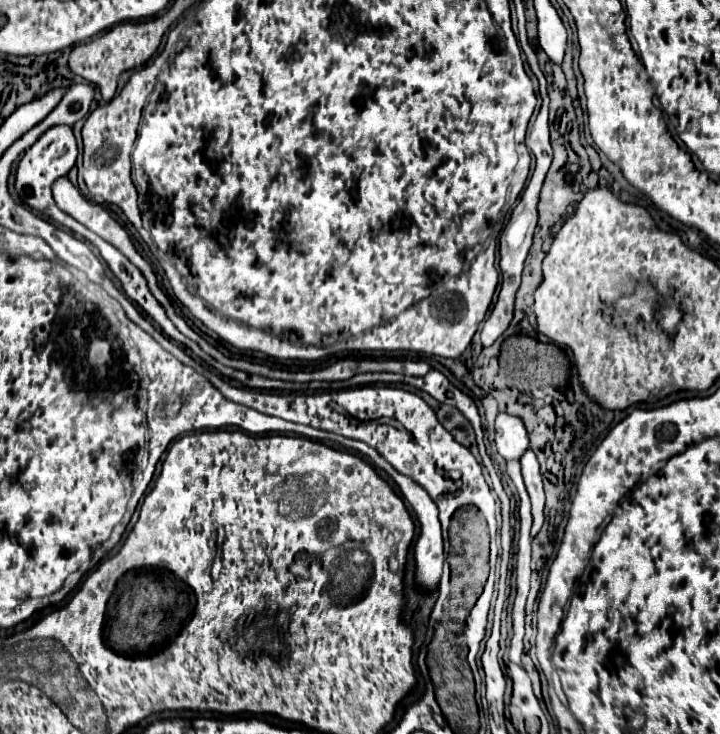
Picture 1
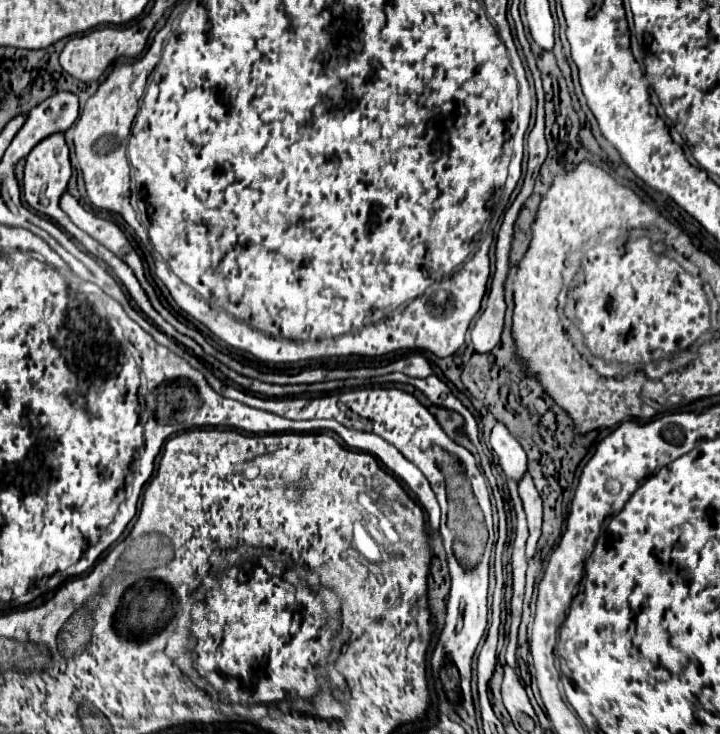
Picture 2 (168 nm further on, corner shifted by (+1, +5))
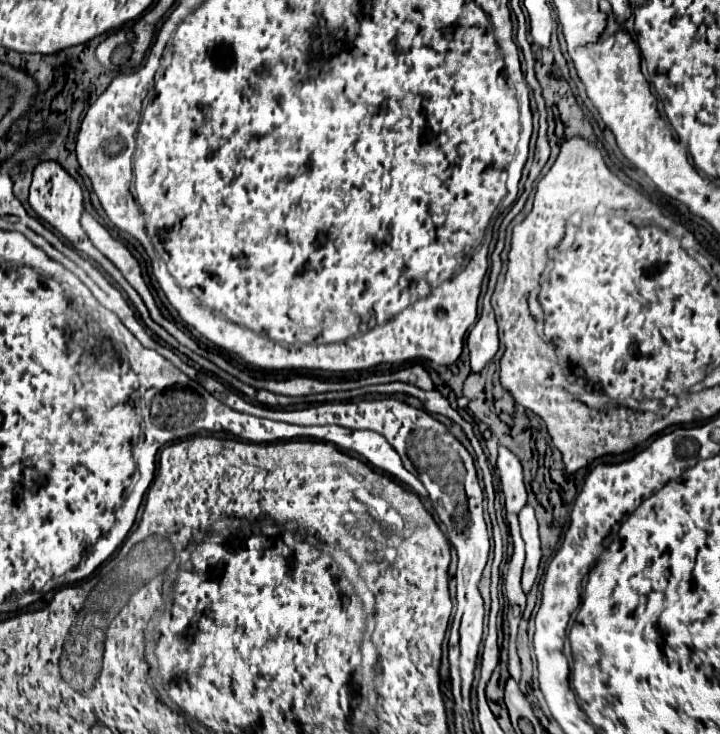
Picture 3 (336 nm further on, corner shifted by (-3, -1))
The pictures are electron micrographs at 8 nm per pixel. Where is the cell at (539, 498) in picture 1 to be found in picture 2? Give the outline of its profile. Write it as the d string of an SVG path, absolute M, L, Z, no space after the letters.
M529 474L523 476L523 480L519 482L519 498L523 502L525 514L527 514L527 526L529 526L529 540L527 540L527 560L533 558L535 548L537 548L537 540L541 536L541 516L543 516L543 504L541 504L541 496L531 480Z

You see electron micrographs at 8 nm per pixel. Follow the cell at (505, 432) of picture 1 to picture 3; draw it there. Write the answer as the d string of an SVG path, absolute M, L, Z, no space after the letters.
M499 446L497 470L507 512L519 512L527 504L527 488L523 484L523 466L519 458L505 446Z

